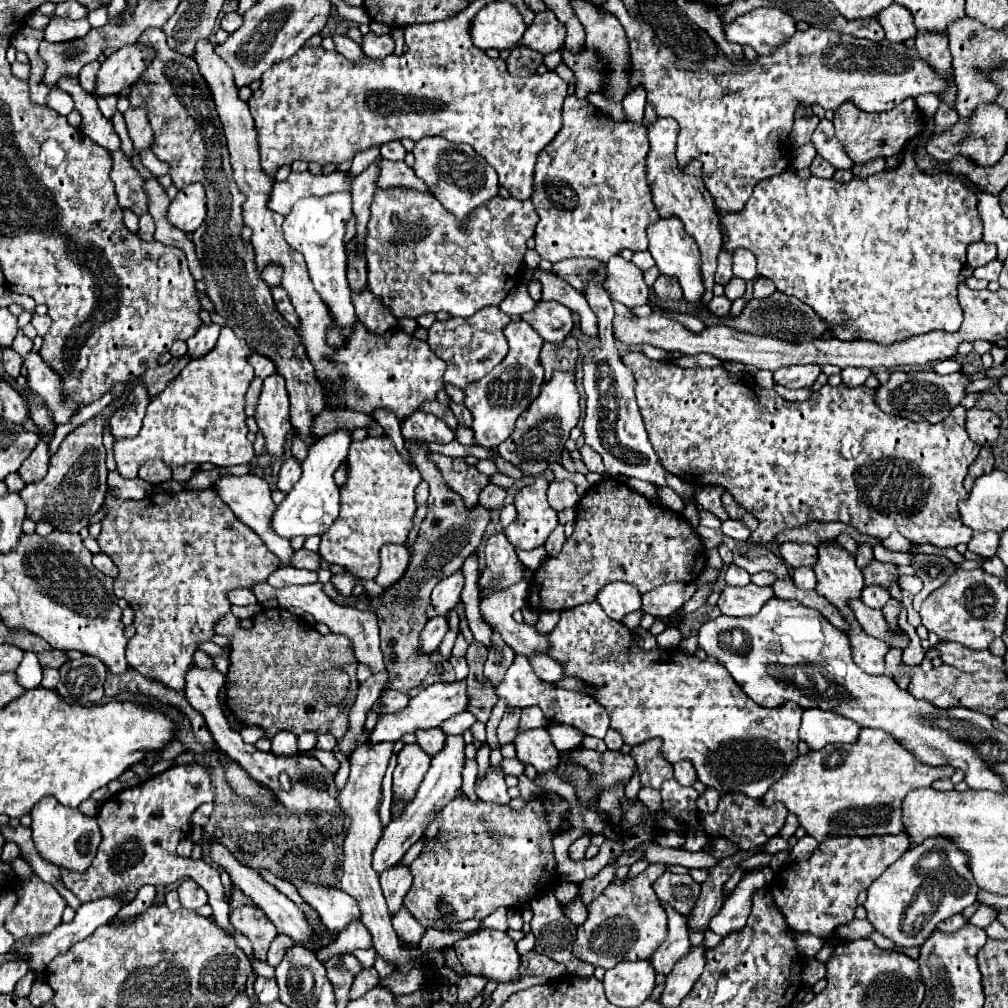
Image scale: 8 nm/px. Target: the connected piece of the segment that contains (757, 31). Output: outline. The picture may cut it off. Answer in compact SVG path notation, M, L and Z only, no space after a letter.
M757 8L739 16L731 24L723 24L727 40L741 46L753 46L757 54L767 56L795 34L795 20L777 8Z

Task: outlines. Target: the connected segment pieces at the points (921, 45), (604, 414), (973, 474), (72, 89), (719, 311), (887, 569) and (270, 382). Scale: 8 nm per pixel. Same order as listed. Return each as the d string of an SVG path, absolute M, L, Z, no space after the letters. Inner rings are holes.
M917 34L917 50L921 58L933 66L939 74L953 74L951 70L951 54L949 54L949 40L947 34Z
M589 282L585 286L585 300L589 302L591 310L597 314L599 324L601 324L601 334L599 334L599 346L589 350L583 358L583 388L587 396L587 408L585 408L585 418L583 418L583 438L585 444L591 446L595 452L601 454L607 474L611 478L625 474L629 478L639 478L647 480L659 486L669 486L673 488L681 498L693 498L693 486L685 484L681 478L667 474L647 438L643 420L639 416L639 406L635 402L635 378L631 370L621 362L621 354L617 350L613 330L611 330L611 320L615 316L613 304L609 300L609 294L599 282Z
M983 446L981 452L979 452L979 456L977 456L977 460L969 466L969 474L965 478L965 490L969 492L973 488L973 482L979 476L983 476L985 472L989 472L989 470L993 470L993 454L991 454L989 446Z
M61 78L57 88L71 94L71 98L75 102L75 110L79 110L79 114L83 118L83 122L81 122L83 134L87 134L95 144L103 146L109 152L121 148L119 136L113 130L113 122L101 114L95 98L91 94L85 94L85 90L81 90L77 78Z
M715 296L715 298L707 304L707 310L709 310L713 316L721 318L721 316L727 316L727 314L731 312L731 302L729 302L729 298L725 298L725 296Z
M873 560L873 562L869 562L869 566L865 566L863 578L865 578L865 586L881 586L881 588L889 590L891 584L899 584L897 564Z
M273 374L263 380L263 390L255 406L255 422L265 434L265 448L271 458L281 458L285 434L291 430L289 396L281 374Z

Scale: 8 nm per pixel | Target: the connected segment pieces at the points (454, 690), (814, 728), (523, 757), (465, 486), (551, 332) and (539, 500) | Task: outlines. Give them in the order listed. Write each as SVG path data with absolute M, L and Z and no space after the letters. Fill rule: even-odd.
M465 680L463 682L453 682L453 684L433 684L425 690L421 690L415 698L409 700L407 708L403 708L397 714L387 714L381 716L371 732L369 742L371 744L379 744L379 742L395 742L399 740L403 734L415 732L415 730L427 730L427 728L437 728L443 720L451 718L453 714L459 714L467 708L467 686Z
M809 708L803 712L803 722L799 728L801 740L809 744L813 750L821 750L827 744L853 744L859 738L861 726L849 718L841 718L841 714L823 712L819 708Z
M535 728L535 730L525 730L519 732L517 738L513 740L517 748L517 758L522 763L533 764L537 772L545 772L559 762L559 752L553 746L549 732L545 728Z
M429 454L429 458L443 472L443 480L447 482L447 486L465 500L465 506L473 508L479 500L481 488L485 488L485 484L489 482L487 476L481 474L475 466L465 464L463 458L451 458L443 454Z
M537 302L537 306L531 312L525 312L521 318L529 322L543 340L555 344L563 342L573 328L571 310L557 302Z
M539 476L515 496L517 518L505 528L509 542L521 550L543 546L551 530L557 526L557 512L547 502L549 480Z

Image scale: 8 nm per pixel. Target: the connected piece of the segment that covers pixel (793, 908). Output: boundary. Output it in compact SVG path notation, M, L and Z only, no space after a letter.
M901 832L895 836L869 836L869 838L831 838L815 850L811 860L801 866L785 868L785 880L775 882L777 892L771 892L787 924L795 932L815 934L829 938L837 926L853 920L857 908L857 894L877 880L901 854L909 848L909 838Z

